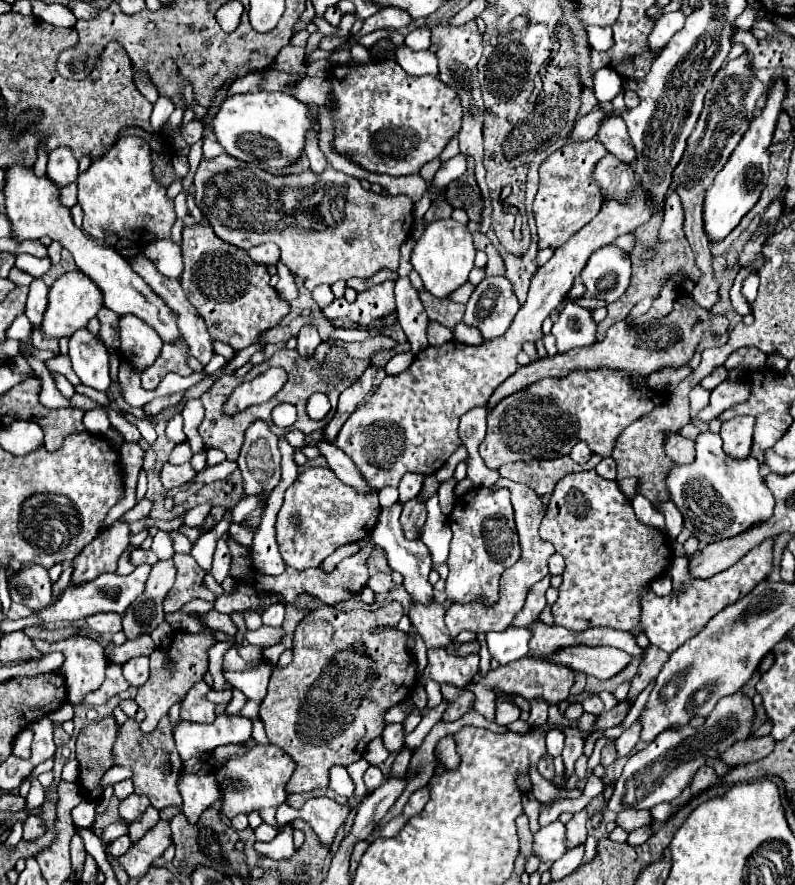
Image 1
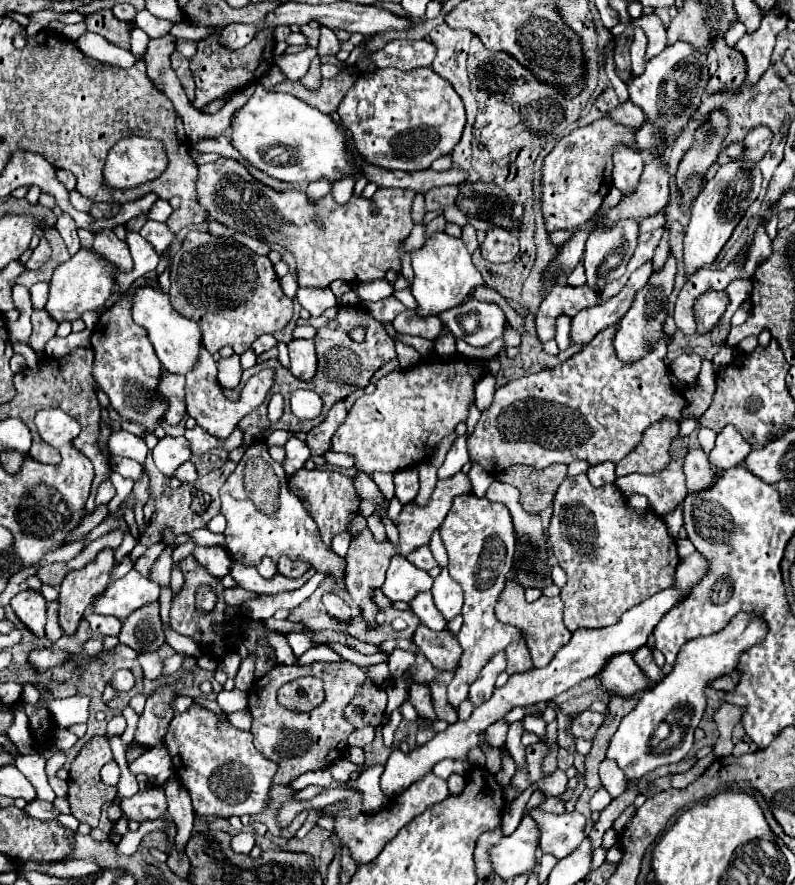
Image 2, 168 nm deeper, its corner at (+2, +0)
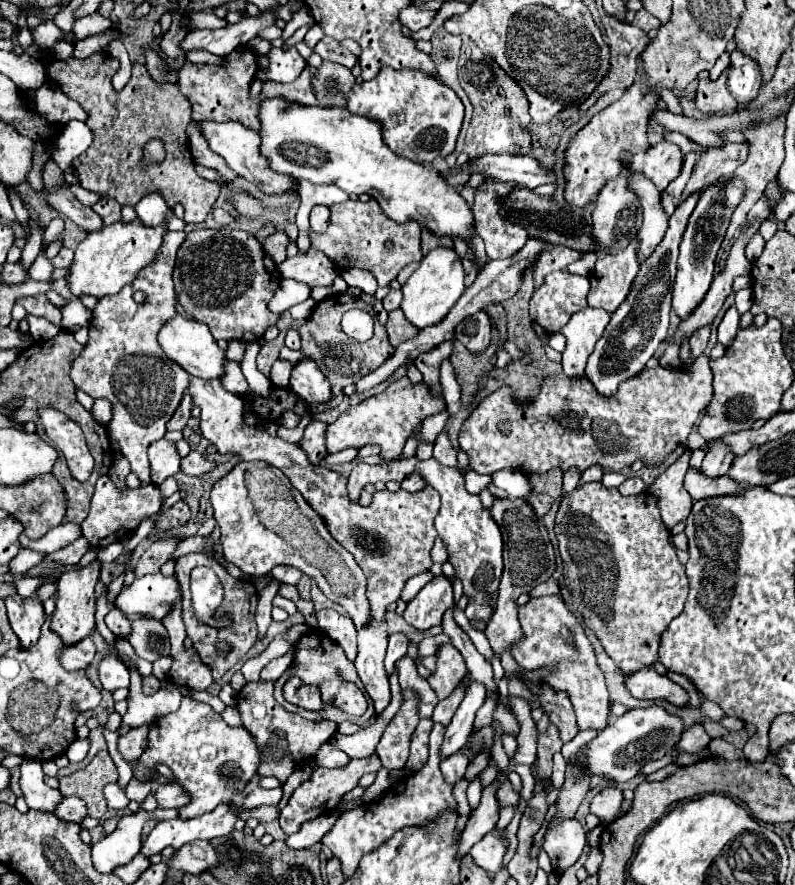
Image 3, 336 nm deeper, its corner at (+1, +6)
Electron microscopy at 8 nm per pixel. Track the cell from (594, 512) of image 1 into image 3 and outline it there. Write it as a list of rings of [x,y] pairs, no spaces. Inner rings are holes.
[[[603,483],[579,485],[575,491],[563,495],[557,511],[555,533],[563,559],[565,585],[571,591],[573,607],[583,617],[583,625],[599,637],[607,655],[623,675],[653,665],[657,661],[659,635],[665,631],[669,621],[683,611],[687,599],[685,567],[677,559],[671,533],[659,515],[653,495],[641,493],[637,497],[623,497],[617,487],[609,489]]]

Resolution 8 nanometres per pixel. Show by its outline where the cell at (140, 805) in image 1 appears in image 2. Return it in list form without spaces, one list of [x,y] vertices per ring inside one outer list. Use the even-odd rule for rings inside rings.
[[[152,787],[150,791],[140,791],[120,803],[124,815],[134,821],[150,821],[166,813],[166,795],[162,787]]]

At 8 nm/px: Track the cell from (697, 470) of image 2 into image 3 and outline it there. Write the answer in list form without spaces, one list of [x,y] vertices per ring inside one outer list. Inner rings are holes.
[[[689,469],[685,475],[685,489],[693,497],[693,501],[697,501],[717,495],[733,495],[741,491],[741,485],[737,485],[729,475],[707,477],[701,475],[701,469]]]

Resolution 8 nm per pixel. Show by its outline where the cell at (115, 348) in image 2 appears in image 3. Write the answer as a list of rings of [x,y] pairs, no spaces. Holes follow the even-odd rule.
[[[167,231],[155,261],[139,271],[137,277],[117,295],[99,299],[89,325],[89,341],[71,367],[71,379],[77,389],[85,391],[93,399],[105,397],[111,401],[113,421],[109,425],[109,435],[119,441],[121,453],[131,463],[131,471],[147,485],[153,485],[147,447],[163,437],[165,425],[189,385],[189,373],[177,367],[177,363],[173,363],[157,343],[161,325],[177,313],[171,273],[175,253],[183,239],[185,231]],[[135,291],[143,291],[147,295],[147,303],[143,307],[135,305]]]

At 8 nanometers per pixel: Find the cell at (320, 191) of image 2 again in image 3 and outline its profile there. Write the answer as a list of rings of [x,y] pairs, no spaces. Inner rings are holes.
[[[315,205],[311,209],[311,229],[315,233],[323,233],[329,225],[329,209],[325,205]]]

